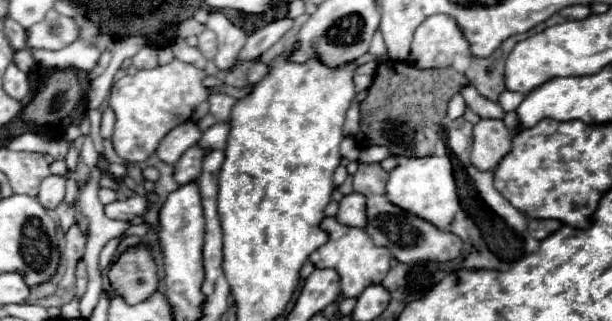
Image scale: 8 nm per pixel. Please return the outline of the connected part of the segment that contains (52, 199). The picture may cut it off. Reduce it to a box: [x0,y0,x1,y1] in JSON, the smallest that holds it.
[37,175,65,209]

